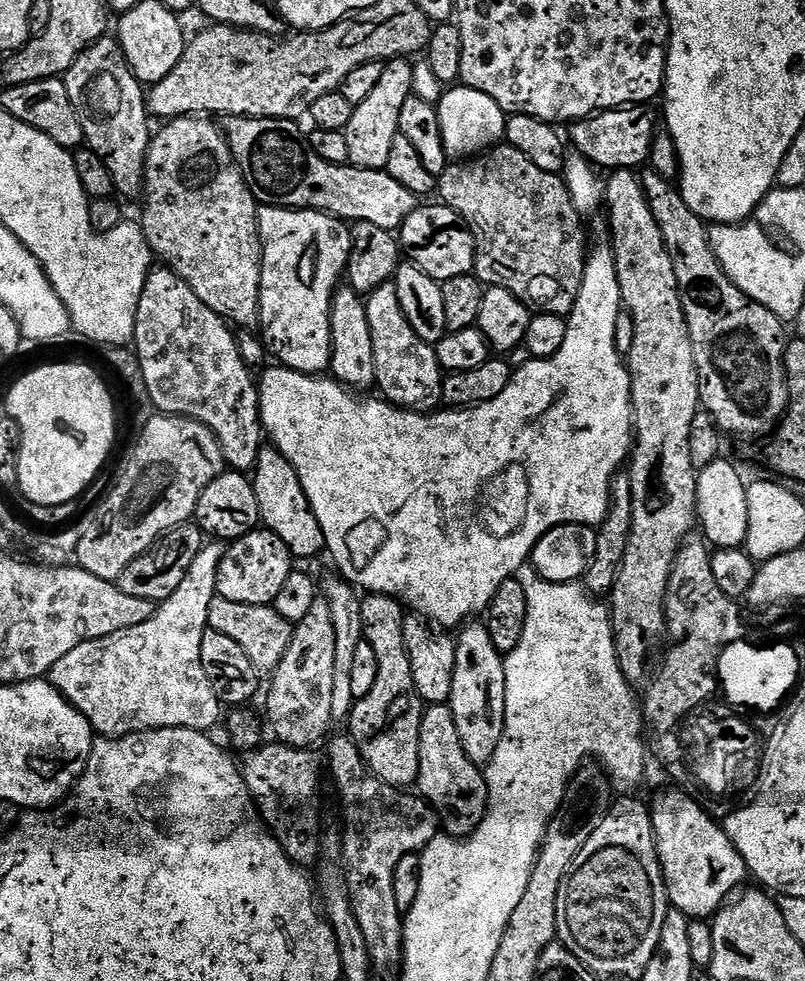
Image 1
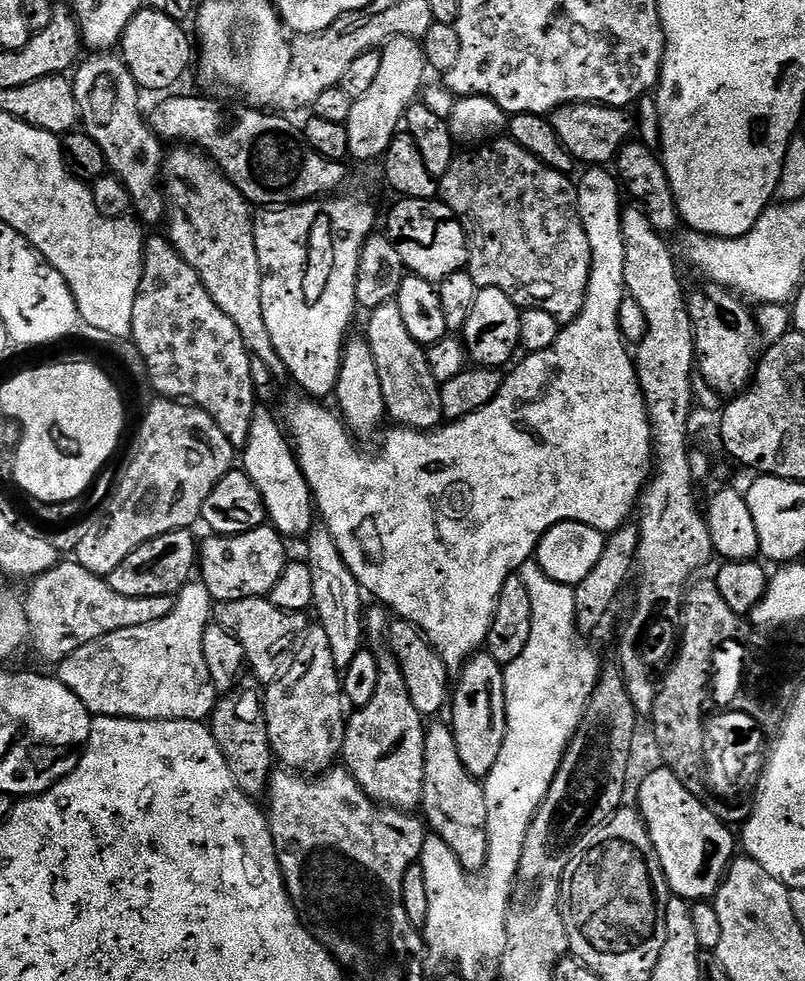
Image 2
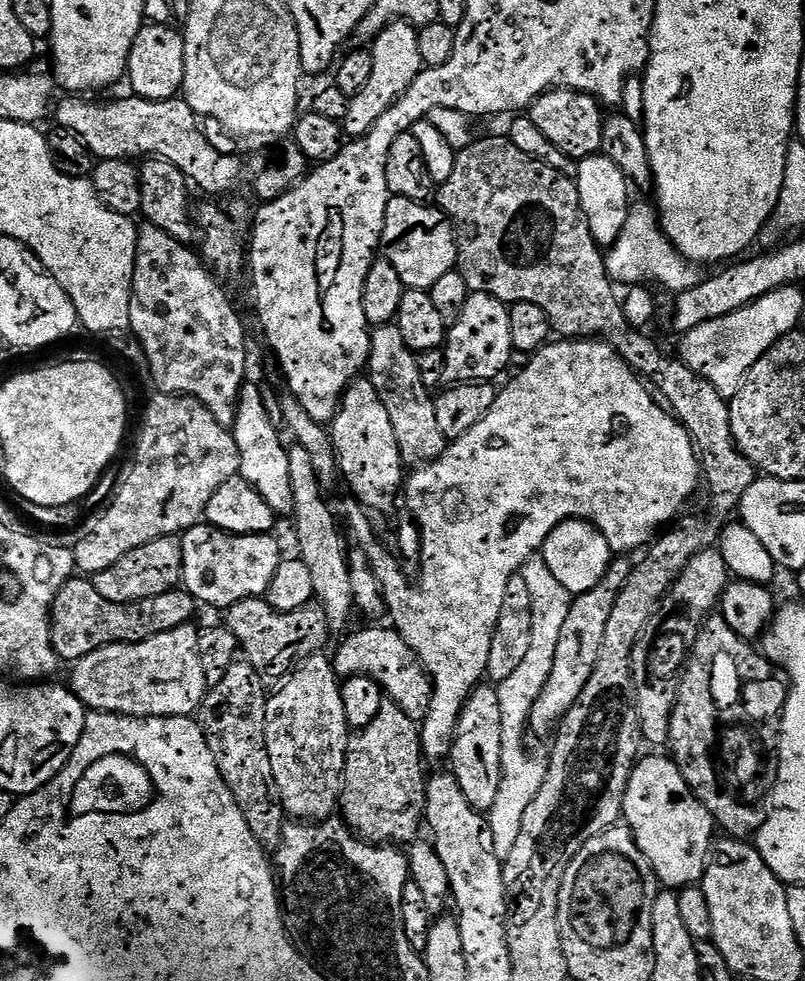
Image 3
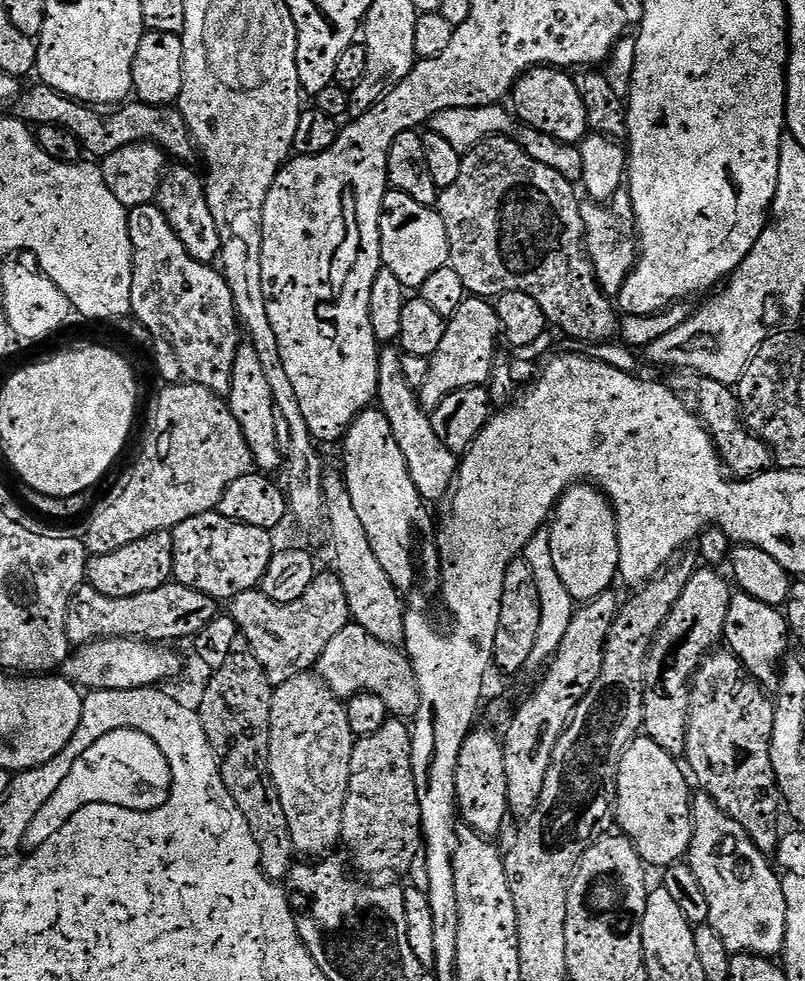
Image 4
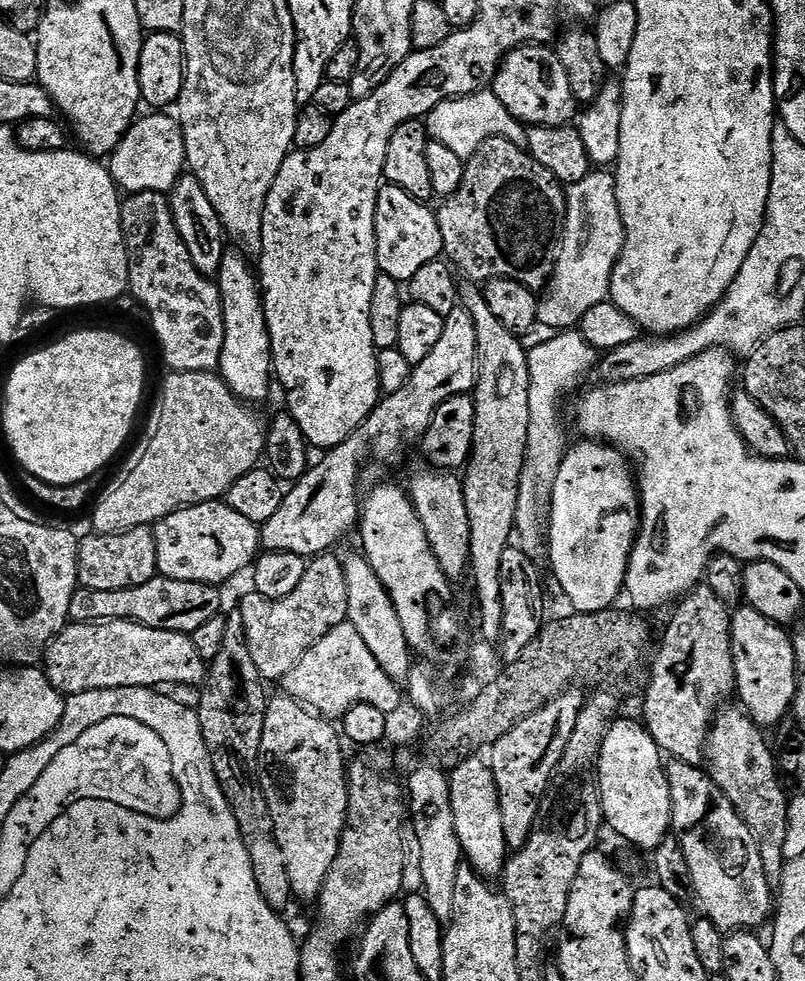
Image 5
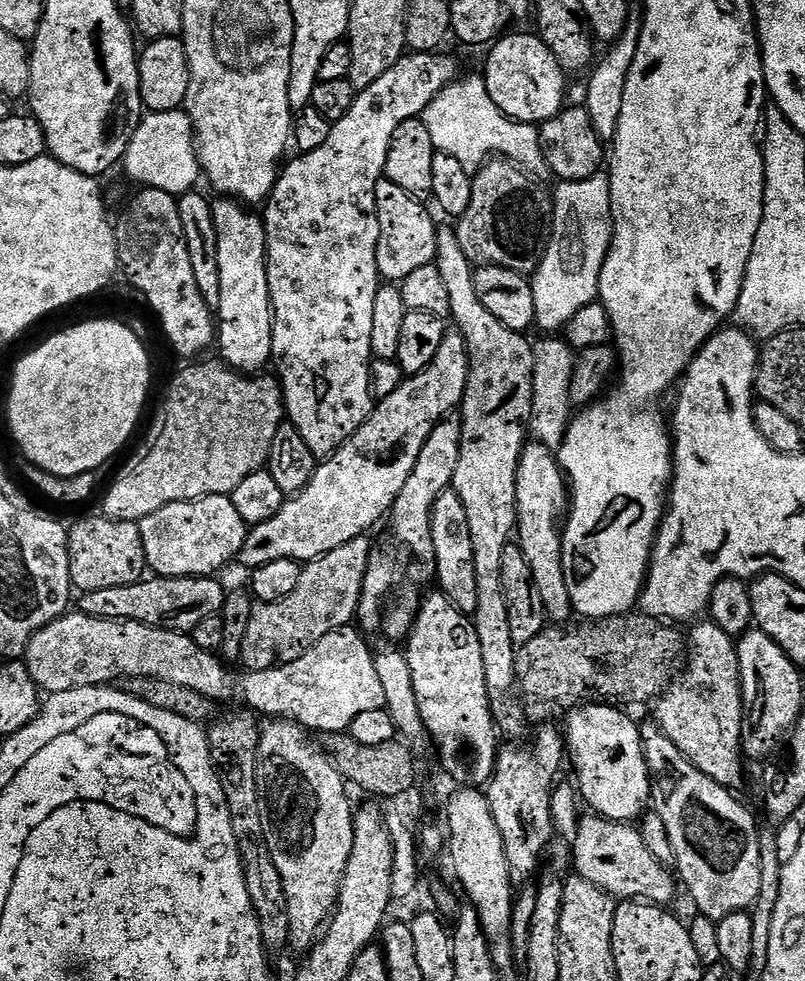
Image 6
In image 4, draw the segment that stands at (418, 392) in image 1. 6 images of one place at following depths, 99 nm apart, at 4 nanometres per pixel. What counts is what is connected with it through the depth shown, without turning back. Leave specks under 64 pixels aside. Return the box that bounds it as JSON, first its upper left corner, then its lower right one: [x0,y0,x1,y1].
[376,346,458,502]

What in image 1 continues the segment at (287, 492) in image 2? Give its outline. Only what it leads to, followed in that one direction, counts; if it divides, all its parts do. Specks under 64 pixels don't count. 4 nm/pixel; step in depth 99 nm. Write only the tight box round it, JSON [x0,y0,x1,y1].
[250,446,325,557]

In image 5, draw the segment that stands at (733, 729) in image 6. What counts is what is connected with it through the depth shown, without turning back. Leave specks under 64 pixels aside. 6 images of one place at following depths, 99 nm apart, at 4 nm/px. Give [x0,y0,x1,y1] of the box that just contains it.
[642,586,736,765]

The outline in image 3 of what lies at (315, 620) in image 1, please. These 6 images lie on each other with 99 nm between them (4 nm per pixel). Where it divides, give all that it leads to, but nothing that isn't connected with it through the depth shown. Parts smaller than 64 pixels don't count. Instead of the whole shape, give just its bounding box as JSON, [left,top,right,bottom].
[264,654,350,822]

